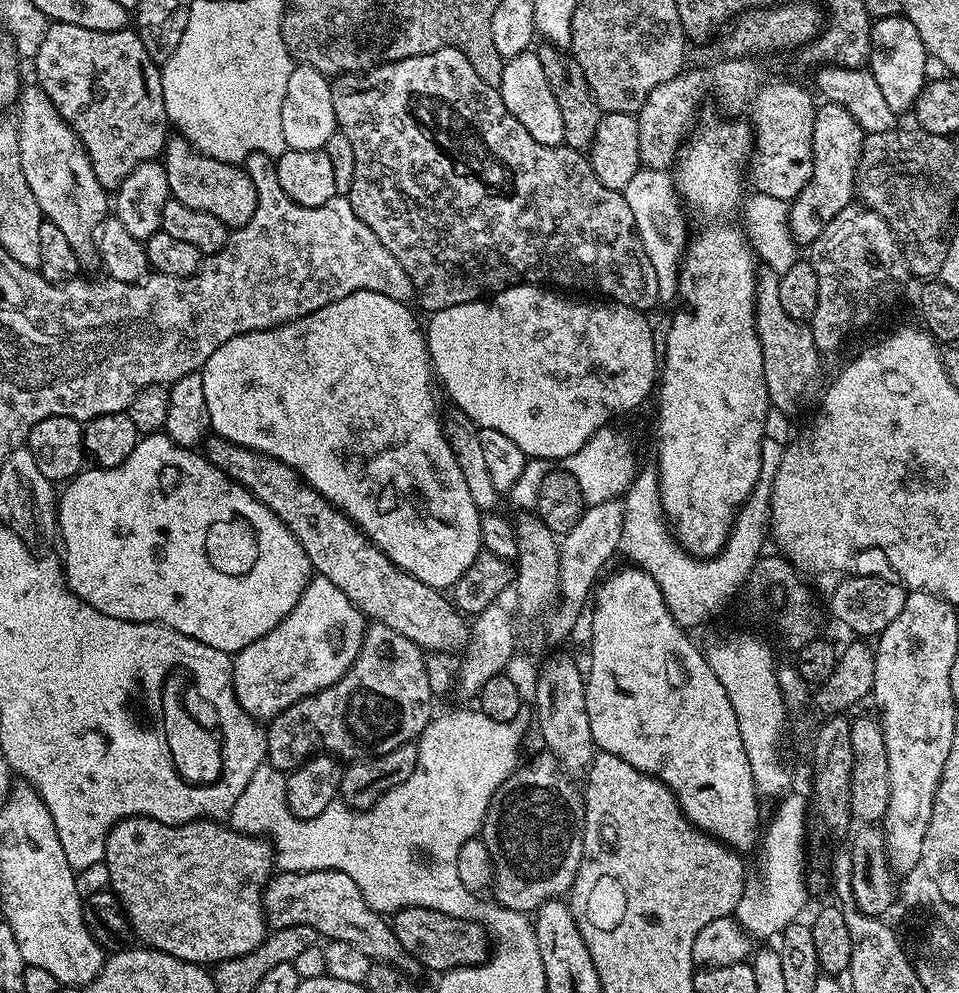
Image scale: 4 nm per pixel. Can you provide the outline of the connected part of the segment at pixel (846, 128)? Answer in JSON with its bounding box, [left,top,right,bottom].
[788,103,866,246]

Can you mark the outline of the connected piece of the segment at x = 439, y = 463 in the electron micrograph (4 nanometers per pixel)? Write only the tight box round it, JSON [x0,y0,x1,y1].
[200,290,478,590]

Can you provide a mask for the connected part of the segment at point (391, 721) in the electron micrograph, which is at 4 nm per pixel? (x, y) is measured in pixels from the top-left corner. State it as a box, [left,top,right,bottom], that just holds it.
[267,623,434,774]

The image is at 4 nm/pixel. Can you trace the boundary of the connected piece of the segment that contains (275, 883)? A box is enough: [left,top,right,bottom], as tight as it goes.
[262,871,420,974]

